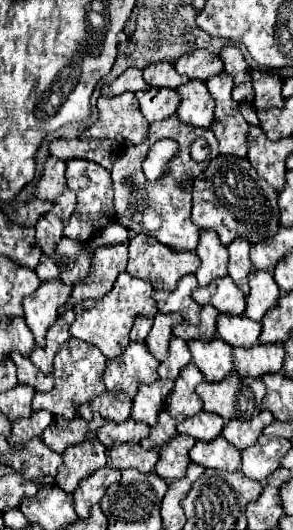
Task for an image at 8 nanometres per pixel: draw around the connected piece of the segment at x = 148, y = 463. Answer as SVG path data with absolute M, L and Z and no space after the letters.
M116 444L108 450L108 466L114 470L140 470L150 474L160 460L156 450L144 450L140 444Z

